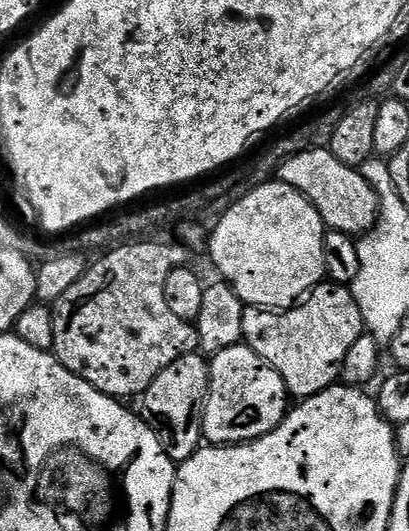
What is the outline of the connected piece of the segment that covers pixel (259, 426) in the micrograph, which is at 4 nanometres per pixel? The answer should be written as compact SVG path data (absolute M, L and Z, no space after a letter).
M244 342L213 353L210 366L210 392L202 408L202 435L210 446L247 444L276 430L288 411L288 393L284 378L268 366Z

